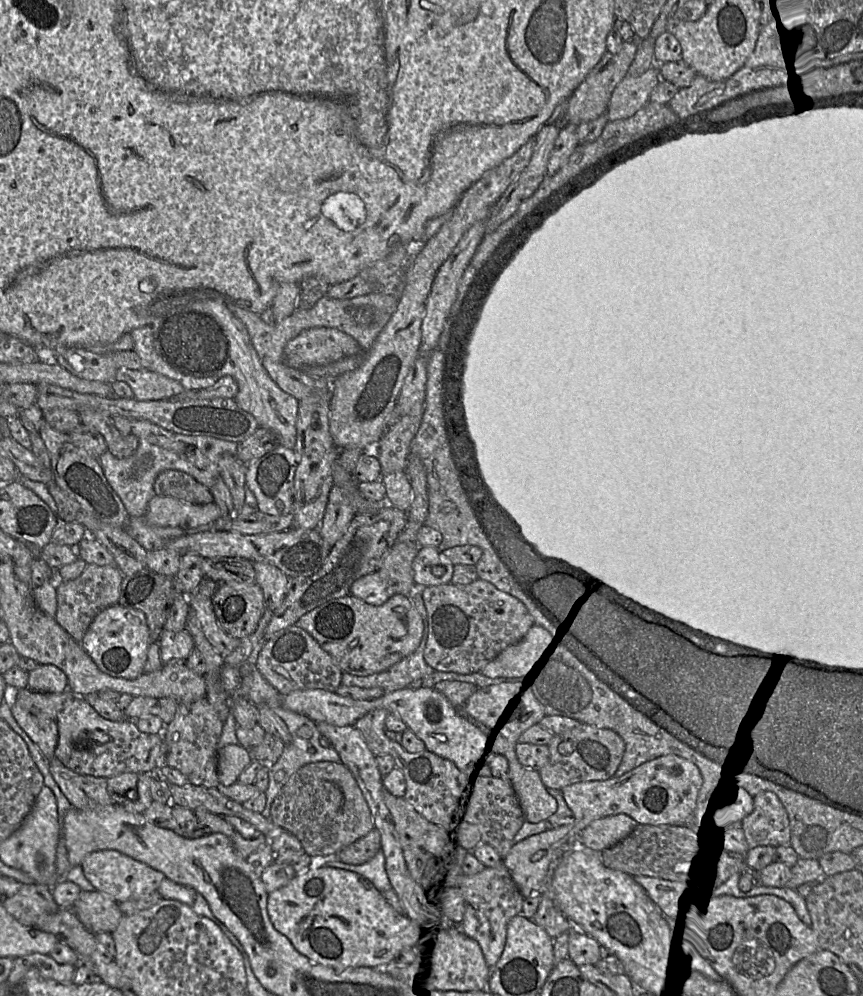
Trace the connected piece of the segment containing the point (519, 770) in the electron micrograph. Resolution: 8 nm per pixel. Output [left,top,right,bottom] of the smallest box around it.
[507,766,557,822]

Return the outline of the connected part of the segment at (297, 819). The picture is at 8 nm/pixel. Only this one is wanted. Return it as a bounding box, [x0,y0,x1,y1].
[270,761,374,858]

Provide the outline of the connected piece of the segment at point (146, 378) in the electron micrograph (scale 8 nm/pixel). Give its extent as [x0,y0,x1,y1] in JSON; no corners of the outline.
[116,369,186,401]

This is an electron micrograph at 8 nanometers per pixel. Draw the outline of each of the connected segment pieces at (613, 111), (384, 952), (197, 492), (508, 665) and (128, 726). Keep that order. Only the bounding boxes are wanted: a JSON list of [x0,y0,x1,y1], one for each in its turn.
[[605,67,661,121],[267,865,423,971],[153,470,214,504],[480,624,551,678],[55,696,165,777]]

